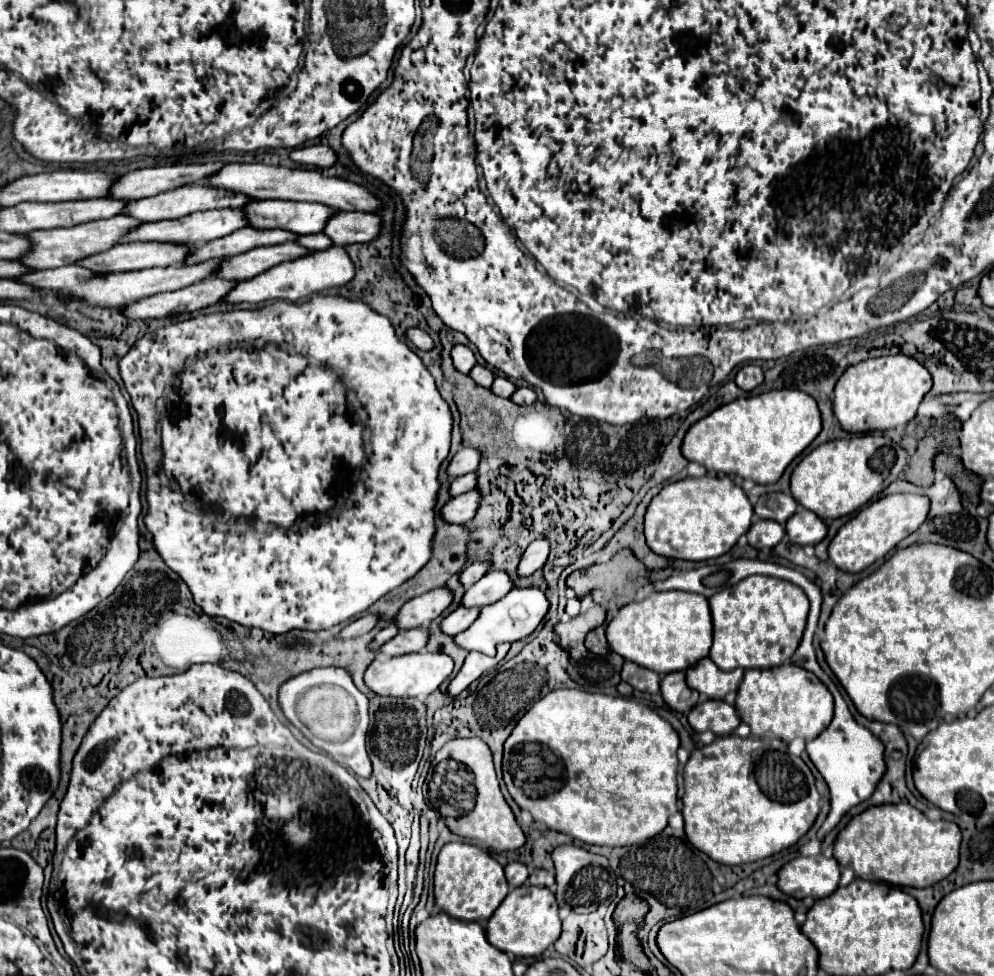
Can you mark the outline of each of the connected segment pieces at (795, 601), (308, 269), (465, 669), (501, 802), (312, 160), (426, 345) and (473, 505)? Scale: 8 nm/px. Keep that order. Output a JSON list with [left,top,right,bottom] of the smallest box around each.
[[710,576,810,670],[224,246,354,304],[448,642,510,696],[436,738,526,850],[290,146,338,168],[406,328,434,352],[442,488,480,524]]

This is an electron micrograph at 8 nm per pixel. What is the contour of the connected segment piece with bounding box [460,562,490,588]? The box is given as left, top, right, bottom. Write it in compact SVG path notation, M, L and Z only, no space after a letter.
M474 562L474 564L470 564L470 566L466 566L466 568L462 570L462 574L460 574L460 582L462 582L466 588L470 588L470 586L476 584L476 580L480 580L488 570L490 570L488 564Z

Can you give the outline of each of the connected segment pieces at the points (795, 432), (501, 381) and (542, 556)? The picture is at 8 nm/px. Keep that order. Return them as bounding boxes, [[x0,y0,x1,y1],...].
[[682,390,820,484],[492,376,516,398],[518,538,550,576]]

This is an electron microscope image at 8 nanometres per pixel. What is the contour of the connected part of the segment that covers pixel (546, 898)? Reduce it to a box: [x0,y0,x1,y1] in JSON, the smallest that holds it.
[486,884,562,956]

